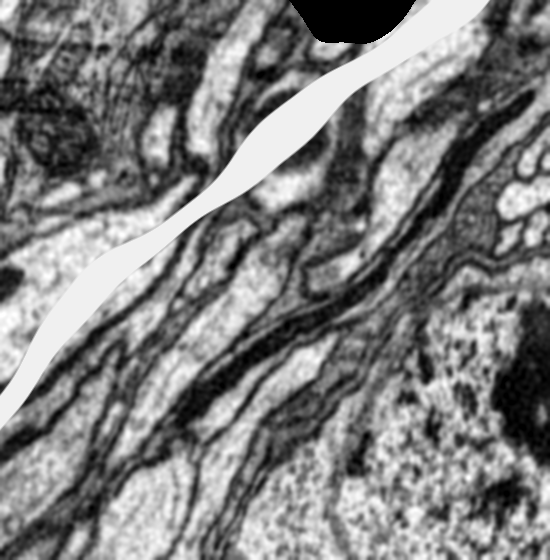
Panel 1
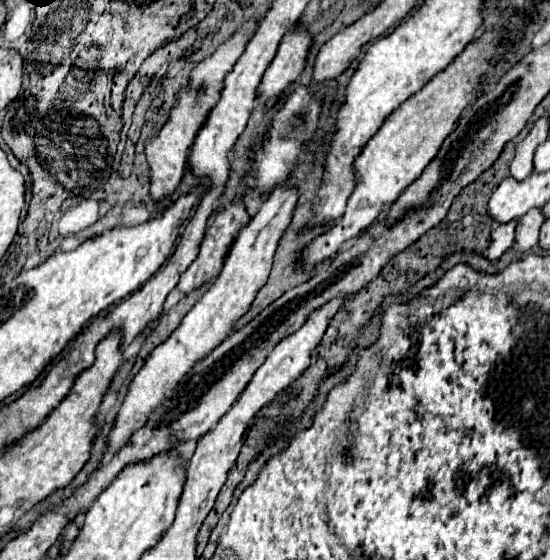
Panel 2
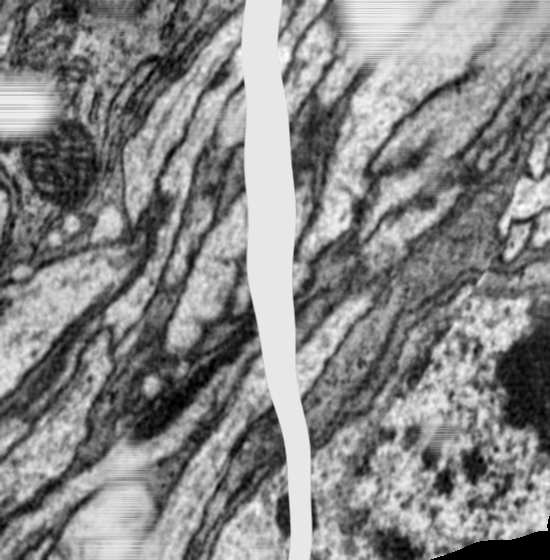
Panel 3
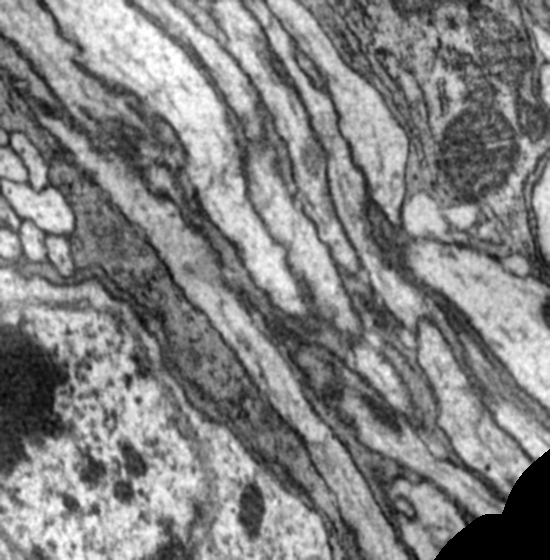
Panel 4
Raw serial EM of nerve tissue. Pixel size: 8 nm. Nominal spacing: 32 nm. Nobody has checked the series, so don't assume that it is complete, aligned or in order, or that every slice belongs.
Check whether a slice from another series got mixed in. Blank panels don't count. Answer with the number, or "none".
none

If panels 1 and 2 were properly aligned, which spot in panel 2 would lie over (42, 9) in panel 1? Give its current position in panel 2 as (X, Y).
(55, 23)

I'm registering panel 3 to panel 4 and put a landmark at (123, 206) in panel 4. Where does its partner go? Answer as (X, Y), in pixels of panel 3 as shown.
(440, 216)

